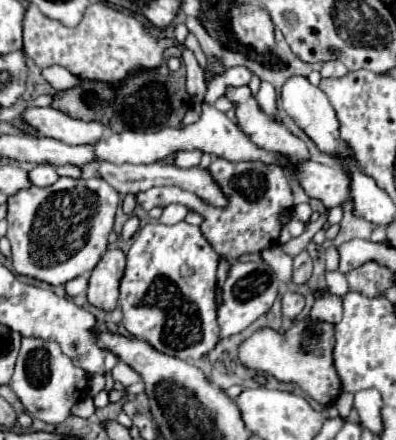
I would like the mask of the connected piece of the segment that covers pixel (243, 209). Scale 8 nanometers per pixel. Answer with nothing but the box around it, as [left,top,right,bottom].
[137,158,293,260]

